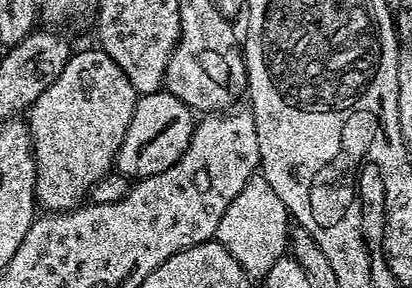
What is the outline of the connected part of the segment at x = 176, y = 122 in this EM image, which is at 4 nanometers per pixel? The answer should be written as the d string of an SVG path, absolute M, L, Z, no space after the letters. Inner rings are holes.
M169 92L141 95L134 109L132 124L128 124L124 144L120 144L116 163L117 173L125 174L131 180L137 180L156 176L172 168L172 164L176 164L176 160L184 156L194 135L195 125L196 118L190 107L185 106L176 95Z

